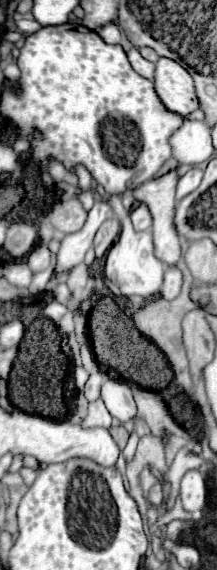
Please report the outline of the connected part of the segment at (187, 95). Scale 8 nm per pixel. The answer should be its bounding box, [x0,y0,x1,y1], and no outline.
[154,58,200,118]

